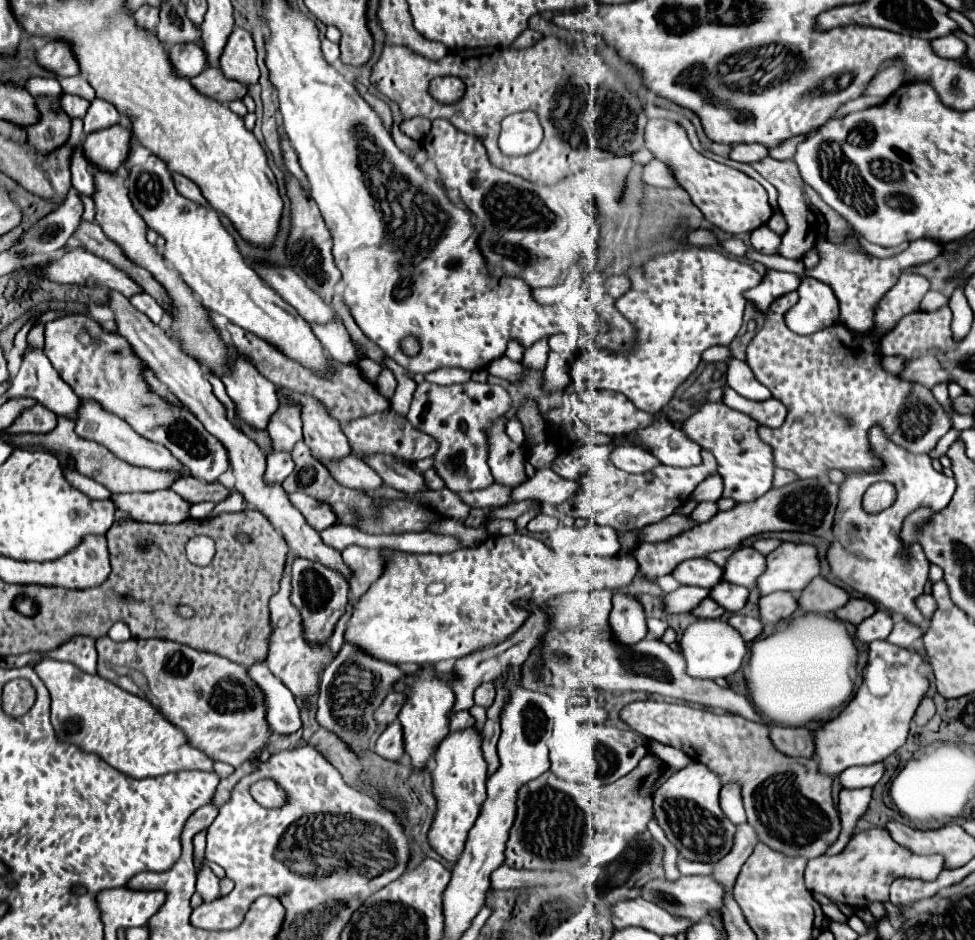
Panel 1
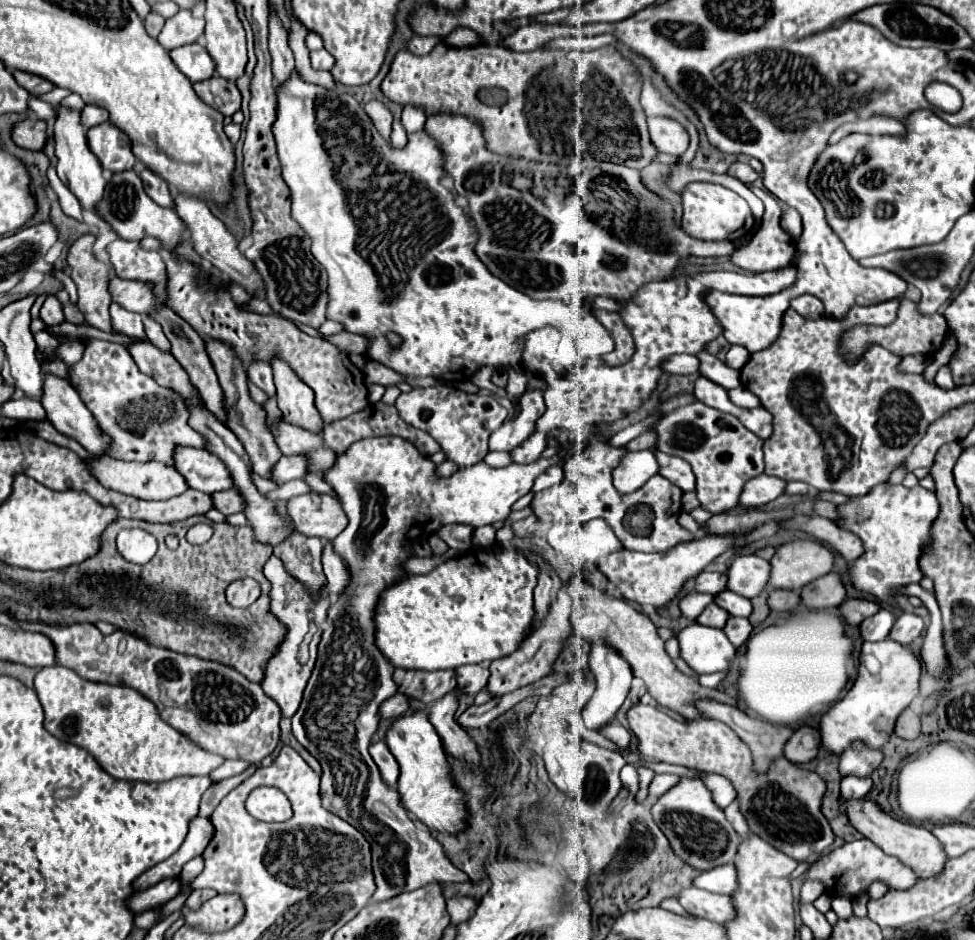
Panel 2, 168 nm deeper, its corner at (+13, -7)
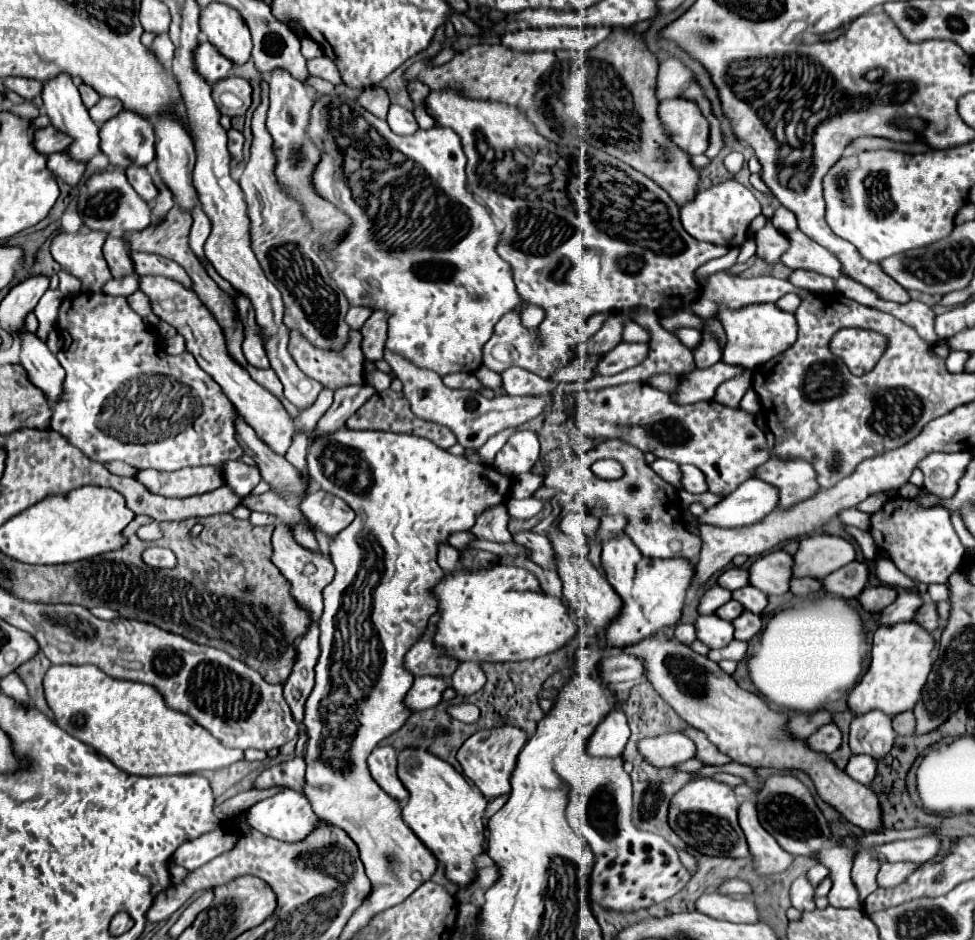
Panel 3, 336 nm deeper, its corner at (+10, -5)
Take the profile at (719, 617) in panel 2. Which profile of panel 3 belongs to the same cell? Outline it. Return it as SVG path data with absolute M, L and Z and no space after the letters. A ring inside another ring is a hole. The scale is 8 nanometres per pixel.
M728 601L726 605L722 605L718 611L716 611L716 615L718 617L722 617L722 619L726 619L726 621L734 621L736 617L740 617L742 615L742 611L744 611L744 607L738 603L738 601Z

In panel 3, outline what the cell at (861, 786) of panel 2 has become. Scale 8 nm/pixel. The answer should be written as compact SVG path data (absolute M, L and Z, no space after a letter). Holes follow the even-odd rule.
M852 755L846 765L846 773L862 785L870 785L876 775L876 759L868 755Z

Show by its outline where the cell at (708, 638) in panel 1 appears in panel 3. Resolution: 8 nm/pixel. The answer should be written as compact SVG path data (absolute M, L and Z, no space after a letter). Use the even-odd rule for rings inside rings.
M700 615L696 625L698 639L706 643L710 649L726 647L734 639L734 627L730 621L724 621L716 615Z

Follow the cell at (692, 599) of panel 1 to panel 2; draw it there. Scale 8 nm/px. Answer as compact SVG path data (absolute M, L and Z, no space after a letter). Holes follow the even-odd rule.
M687 593L685 597L681 597L679 601L679 609L683 613L683 617L695 621L701 611L713 601L713 595L705 595L705 593Z

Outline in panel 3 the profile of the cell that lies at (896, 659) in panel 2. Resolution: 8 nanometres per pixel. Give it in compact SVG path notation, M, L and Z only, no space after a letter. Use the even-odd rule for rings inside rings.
M916 621L896 623L892 627L878 627L872 643L872 663L862 681L852 689L848 697L850 711L862 715L870 709L880 709L894 717L916 705L926 677L932 669L934 637Z

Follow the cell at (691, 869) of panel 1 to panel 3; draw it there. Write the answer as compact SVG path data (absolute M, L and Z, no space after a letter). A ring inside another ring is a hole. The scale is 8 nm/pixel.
M728 879L728 881L724 881L718 887L718 893L724 893L724 895L728 895L728 893L740 893L740 895L746 895L746 897L754 895L752 887L746 881L742 881L742 879Z

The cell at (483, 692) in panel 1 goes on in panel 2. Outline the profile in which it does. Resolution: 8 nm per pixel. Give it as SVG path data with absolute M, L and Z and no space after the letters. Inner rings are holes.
M479 663L479 665L465 665L455 669L457 671L457 687L459 691L463 691L465 695L475 697L479 691L485 689L487 679L489 679L489 669L487 663Z

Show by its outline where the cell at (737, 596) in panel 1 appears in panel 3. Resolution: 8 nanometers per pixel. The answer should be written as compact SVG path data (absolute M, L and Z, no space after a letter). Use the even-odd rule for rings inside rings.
M752 585L742 587L742 589L736 589L732 593L732 597L736 601L740 601L752 613L762 613L766 609L766 605L768 605L768 595L764 591L760 591L760 589L752 587Z

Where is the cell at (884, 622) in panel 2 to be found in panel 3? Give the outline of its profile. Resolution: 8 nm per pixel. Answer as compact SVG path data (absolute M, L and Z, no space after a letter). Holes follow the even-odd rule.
M900 591L896 601L882 611L880 625L896 625L902 621L912 621L920 605L922 597L918 591Z

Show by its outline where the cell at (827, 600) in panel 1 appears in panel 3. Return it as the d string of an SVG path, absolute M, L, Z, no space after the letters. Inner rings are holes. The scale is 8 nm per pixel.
M854 561L852 565L846 565L846 567L830 573L822 583L828 593L832 593L836 597L852 599L864 591L864 587L868 583L868 575L870 575L868 565Z

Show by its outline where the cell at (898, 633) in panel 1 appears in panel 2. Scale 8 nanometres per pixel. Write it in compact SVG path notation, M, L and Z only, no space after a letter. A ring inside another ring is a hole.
M913 609L901 613L889 633L889 639L901 643L901 645L909 645L913 639L917 639L925 629L925 621L917 615L913 615Z

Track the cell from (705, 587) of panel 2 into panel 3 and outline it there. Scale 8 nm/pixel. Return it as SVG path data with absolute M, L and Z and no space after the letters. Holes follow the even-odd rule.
M730 567L718 577L718 585L726 587L730 591L736 591L736 589L740 589L740 587L750 583L748 577L750 577L750 573L748 573L746 567Z

